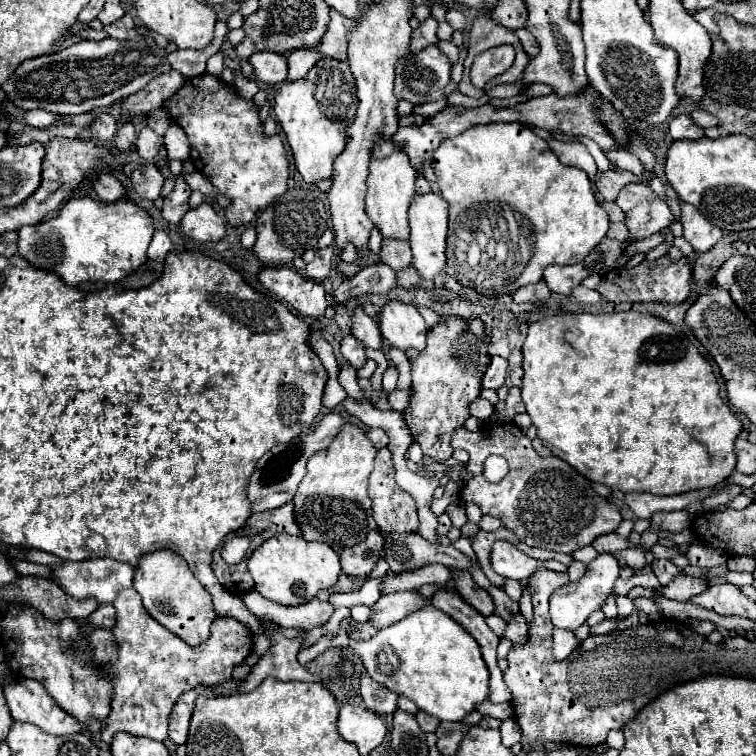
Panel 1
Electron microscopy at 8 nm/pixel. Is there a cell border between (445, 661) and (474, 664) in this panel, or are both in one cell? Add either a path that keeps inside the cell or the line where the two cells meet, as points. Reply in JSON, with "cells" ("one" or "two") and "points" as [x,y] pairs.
{"cells":"one","points":[[460,665]]}

